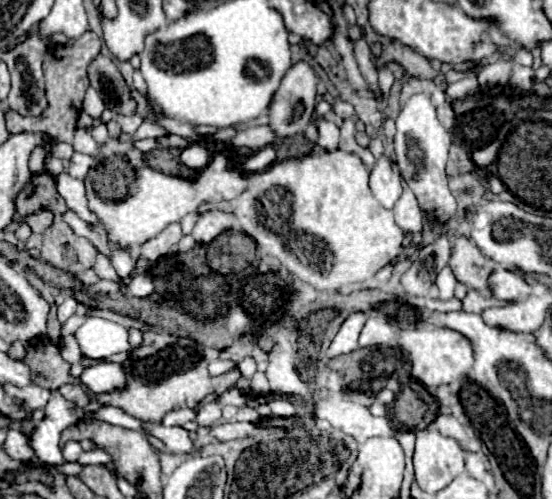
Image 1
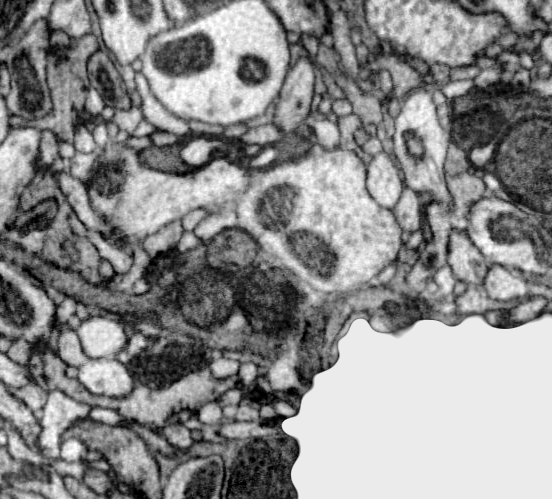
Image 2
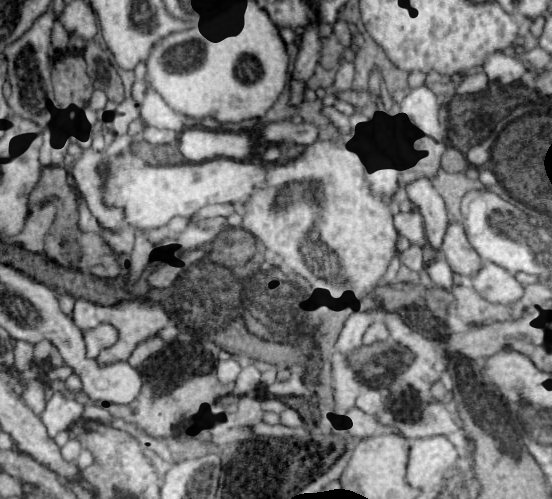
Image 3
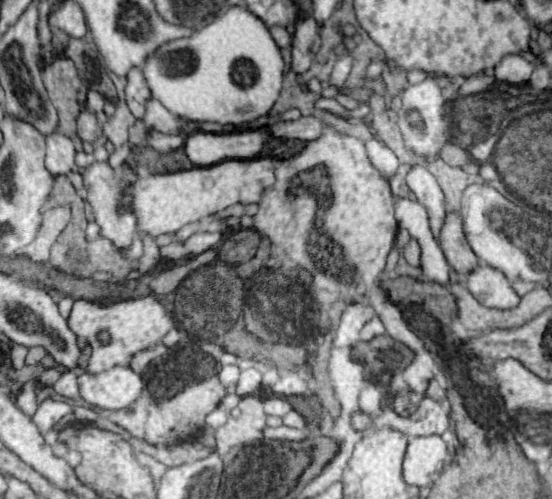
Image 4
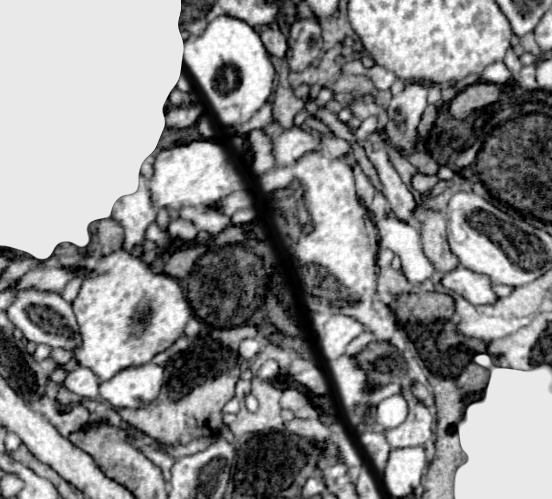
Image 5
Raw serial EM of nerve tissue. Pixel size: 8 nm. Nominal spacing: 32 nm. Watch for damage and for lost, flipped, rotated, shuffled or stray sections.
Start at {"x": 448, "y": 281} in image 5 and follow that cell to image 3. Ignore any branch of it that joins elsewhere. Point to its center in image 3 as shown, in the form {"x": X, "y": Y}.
{"x": 496, "y": 285}

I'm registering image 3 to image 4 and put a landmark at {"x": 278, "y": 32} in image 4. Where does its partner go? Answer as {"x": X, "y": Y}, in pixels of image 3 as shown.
{"x": 283, "y": 31}

